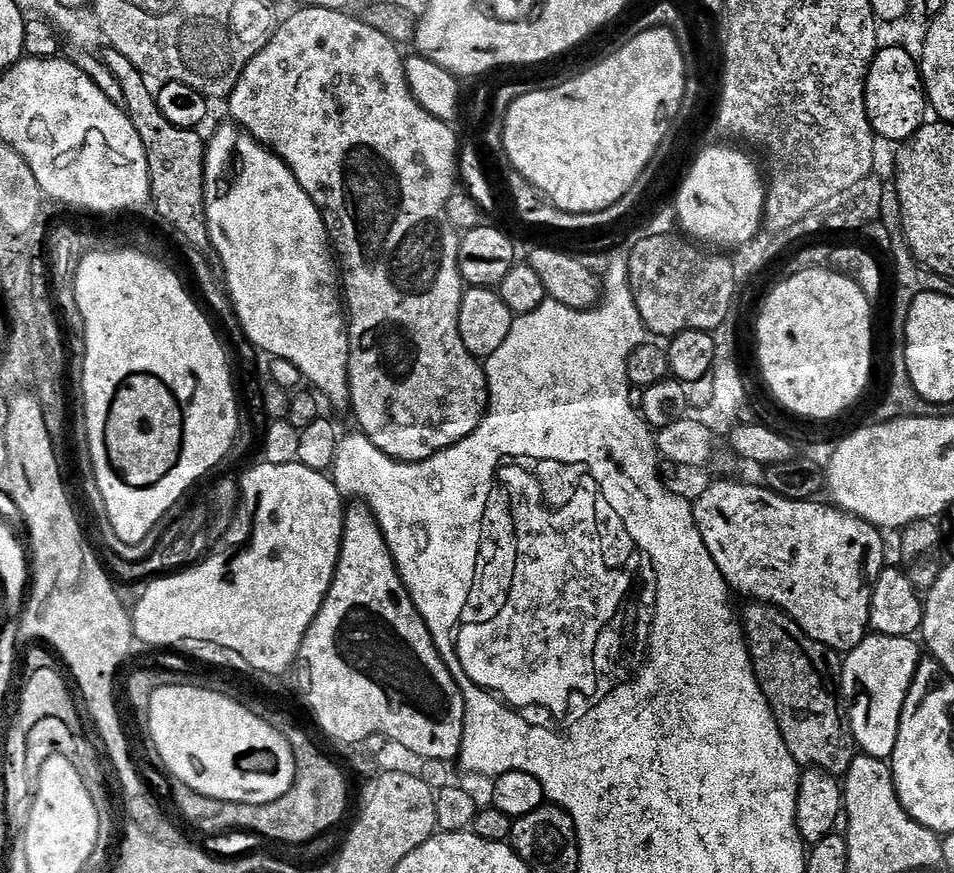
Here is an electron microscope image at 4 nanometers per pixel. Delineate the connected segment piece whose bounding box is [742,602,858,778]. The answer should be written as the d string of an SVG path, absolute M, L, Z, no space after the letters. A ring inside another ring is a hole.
M759 602L747 606L749 608L742 612L742 627L748 641L748 652L752 656L752 668L760 689L768 697L776 714L780 733L790 754L805 769L820 769L830 776L843 777L858 755L858 749L842 703L839 677L842 671L841 657L822 642L814 642L814 638L807 636L780 608Z

